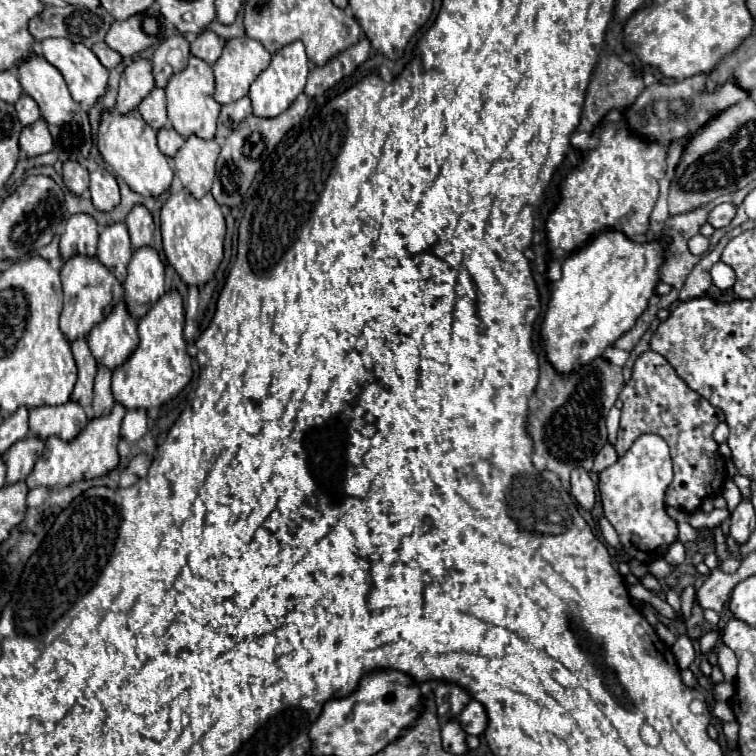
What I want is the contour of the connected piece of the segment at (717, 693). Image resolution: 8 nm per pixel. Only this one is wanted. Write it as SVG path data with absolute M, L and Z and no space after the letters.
M722 681L714 687L714 699L716 701L730 701L734 697L734 683Z

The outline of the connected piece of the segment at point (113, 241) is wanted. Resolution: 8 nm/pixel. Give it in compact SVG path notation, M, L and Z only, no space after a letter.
M112 223L104 227L98 239L96 257L116 275L120 283L124 283L128 261L132 257L132 243L126 223Z

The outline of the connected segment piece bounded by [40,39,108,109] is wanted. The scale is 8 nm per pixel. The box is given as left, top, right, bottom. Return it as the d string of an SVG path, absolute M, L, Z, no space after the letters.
M44 39L40 47L46 61L52 63L64 75L74 101L78 101L84 109L92 107L104 95L106 83L108 83L108 69L98 61L98 57L88 47L78 45L74 41L66 41L66 39Z

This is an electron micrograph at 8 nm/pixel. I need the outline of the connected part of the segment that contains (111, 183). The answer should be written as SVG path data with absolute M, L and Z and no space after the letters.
M98 167L90 173L90 193L94 207L100 211L112 211L120 203L116 177L106 167Z

